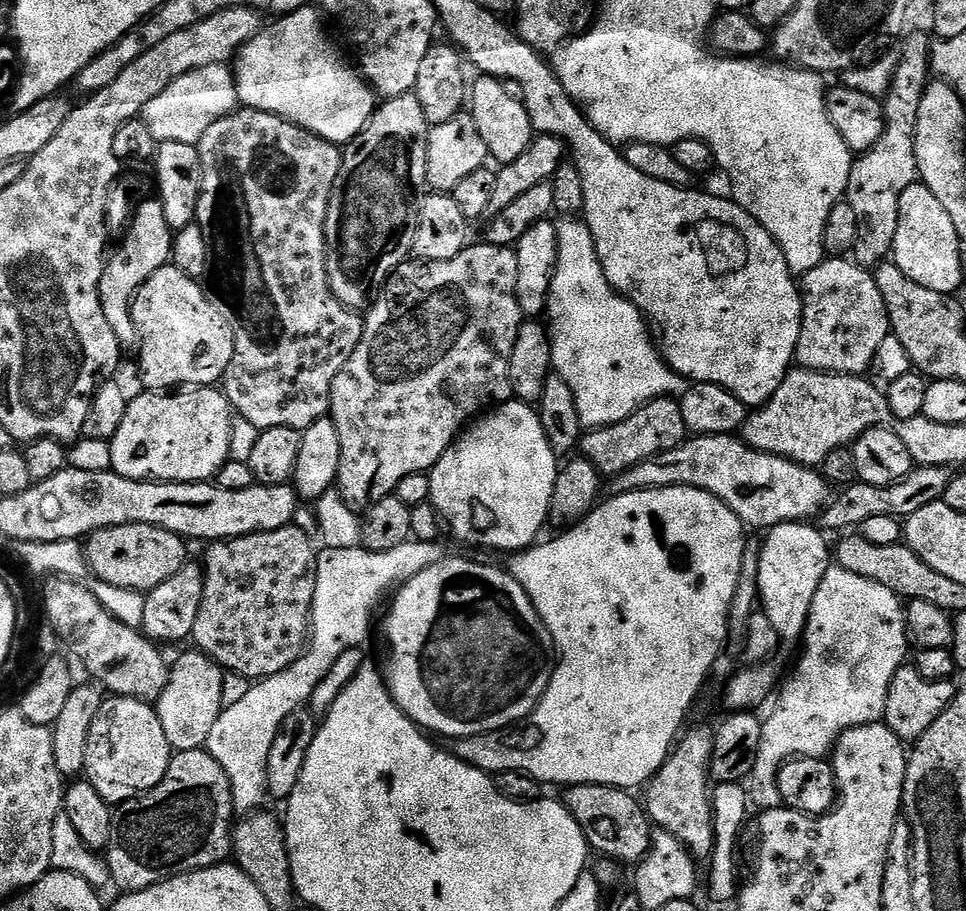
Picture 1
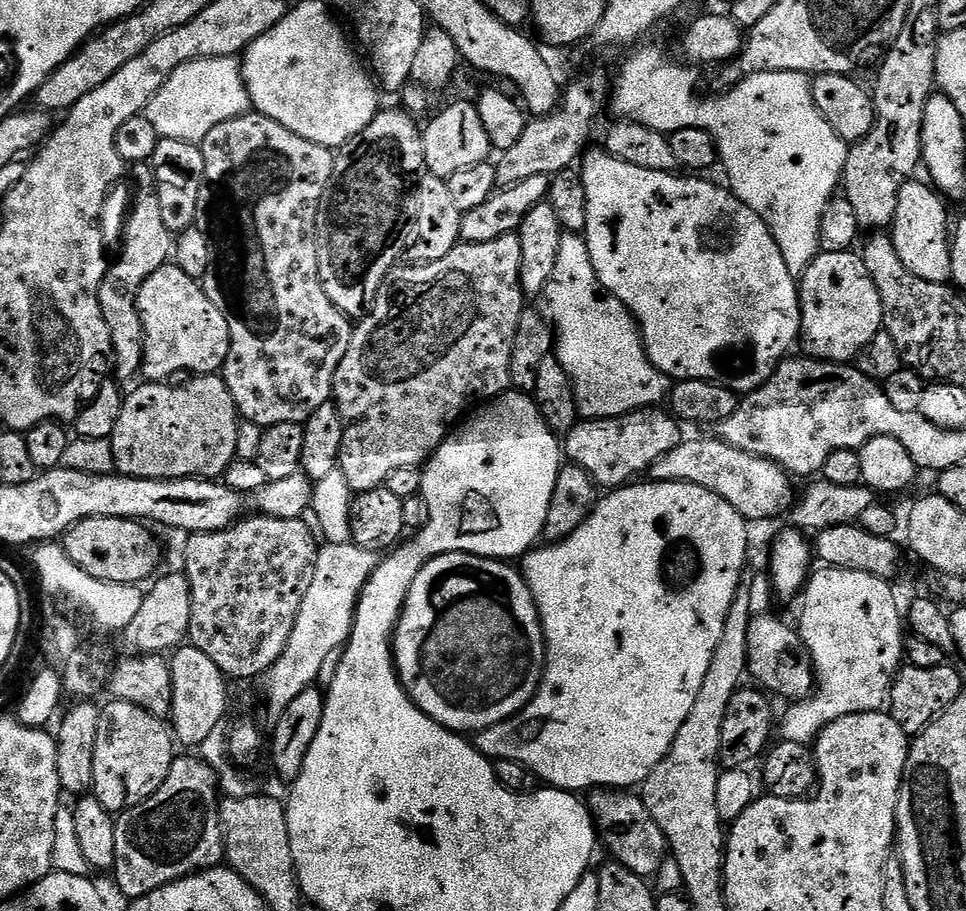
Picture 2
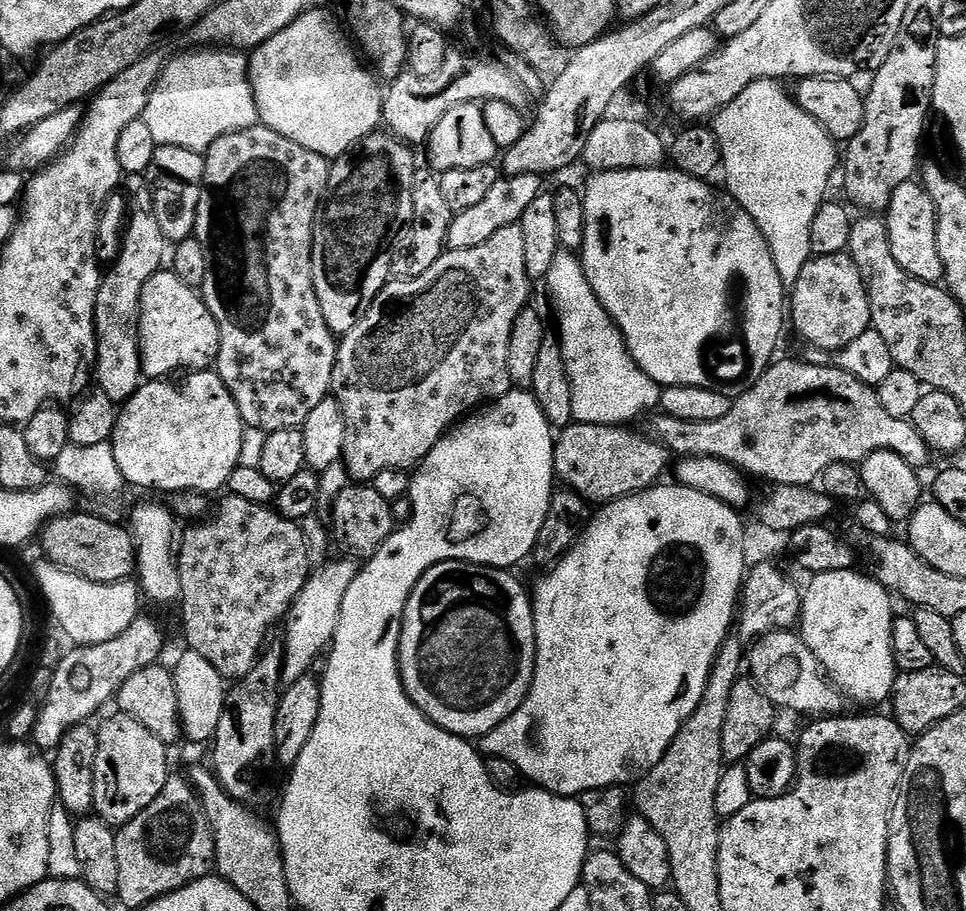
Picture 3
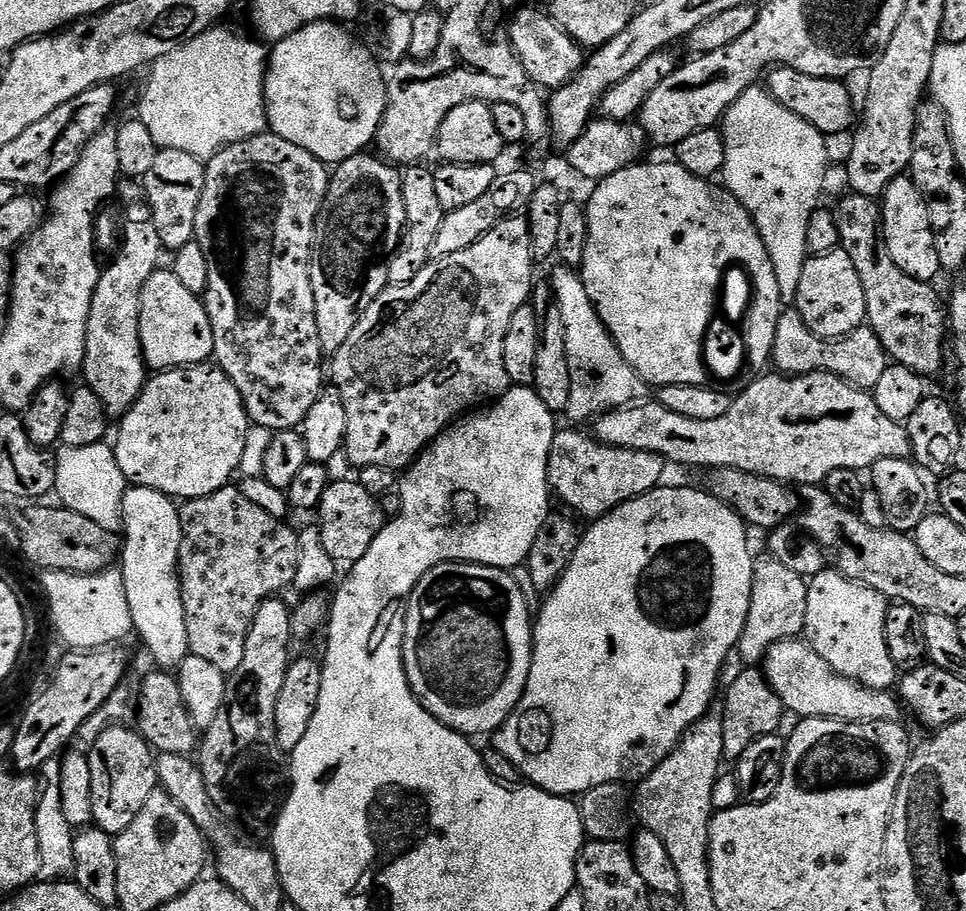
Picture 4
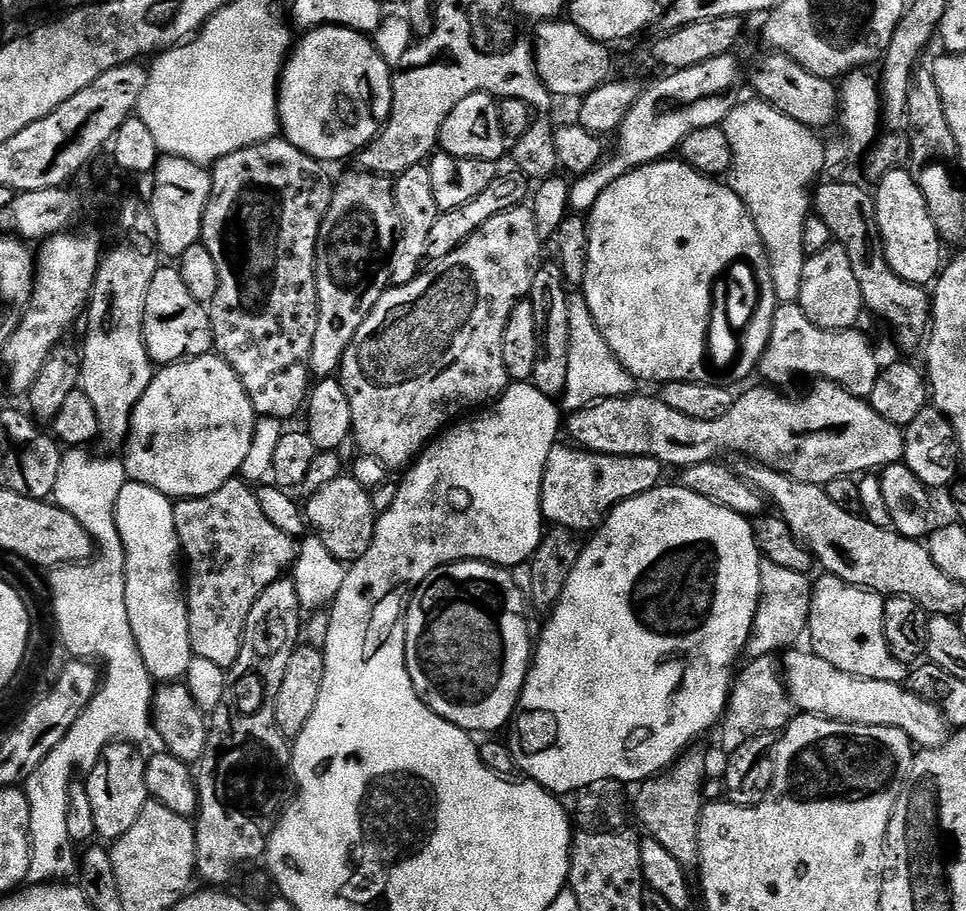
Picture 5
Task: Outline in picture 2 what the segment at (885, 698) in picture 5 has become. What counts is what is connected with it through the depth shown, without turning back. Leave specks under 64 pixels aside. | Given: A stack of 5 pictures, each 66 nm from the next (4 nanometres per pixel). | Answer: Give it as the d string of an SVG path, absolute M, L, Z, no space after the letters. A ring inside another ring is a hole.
M775 614L753 615L748 631L747 675L760 680L759 687L787 702L806 700L814 692L814 669L799 631L783 624Z

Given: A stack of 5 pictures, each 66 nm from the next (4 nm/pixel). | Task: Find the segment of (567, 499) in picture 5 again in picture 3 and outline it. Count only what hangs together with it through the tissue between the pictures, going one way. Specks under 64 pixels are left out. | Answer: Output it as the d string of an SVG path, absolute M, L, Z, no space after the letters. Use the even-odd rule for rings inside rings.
M575 422L559 429L552 446L555 479L559 483L561 480L565 489L576 492L592 506L603 506L611 500L653 487L667 470L670 453L655 439L639 436L630 429L615 424Z

